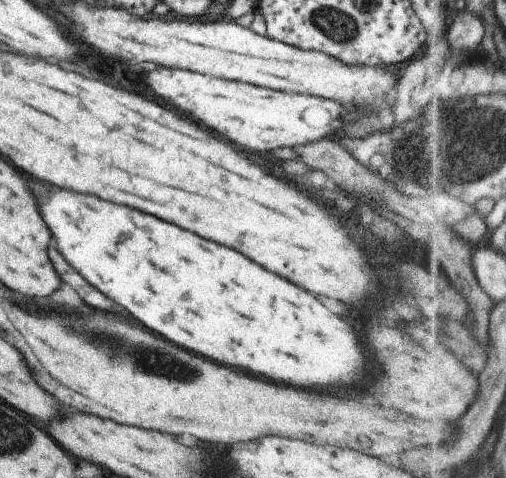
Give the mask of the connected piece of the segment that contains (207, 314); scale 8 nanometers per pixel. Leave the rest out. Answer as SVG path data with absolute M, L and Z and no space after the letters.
M52 187L52 191L44 195L44 203L42 197L38 197L38 211L44 215L52 239L58 239L58 251L64 259L74 265L90 285L116 305L124 307L134 321L140 321L144 327L160 333L168 341L222 365L234 367L236 363L242 371L292 387L354 387L362 381L362 347L352 327L338 315L330 313L312 293L266 271L238 251L202 239L174 223L132 207L108 203L96 195L74 193L60 187Z

